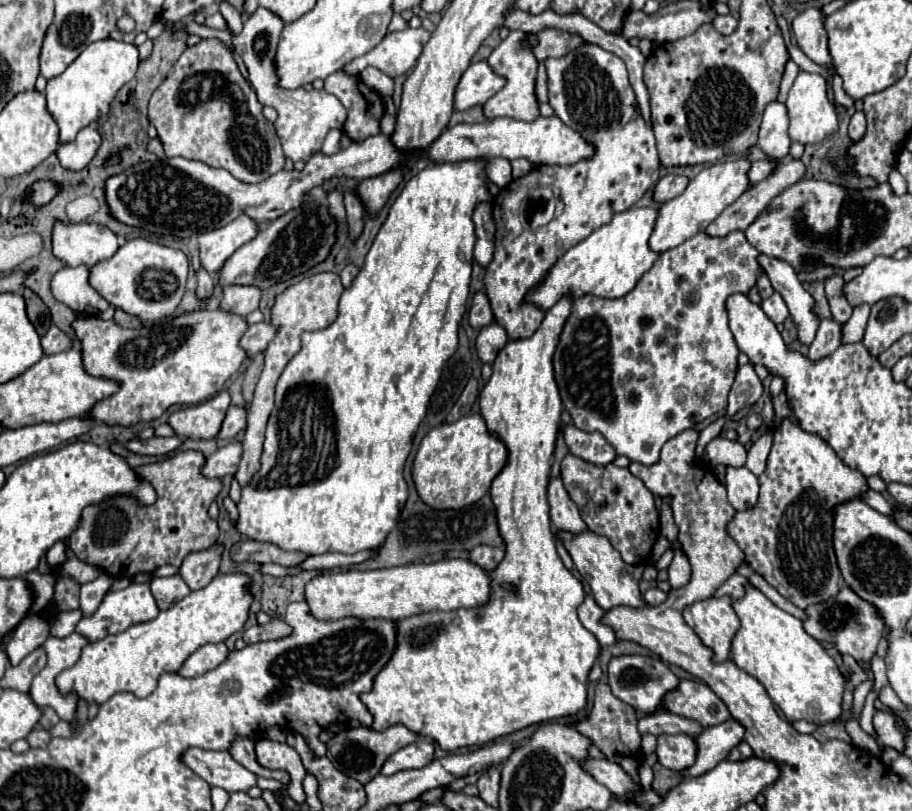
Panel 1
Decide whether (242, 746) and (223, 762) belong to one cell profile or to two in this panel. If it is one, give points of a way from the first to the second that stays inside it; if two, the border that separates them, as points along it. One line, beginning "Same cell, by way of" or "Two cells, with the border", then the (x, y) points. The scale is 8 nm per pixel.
Two cells, with the border (228, 751), (231, 757), (235, 758), (235, 761), (238, 761), (245, 769), (251, 770), (257, 776)

